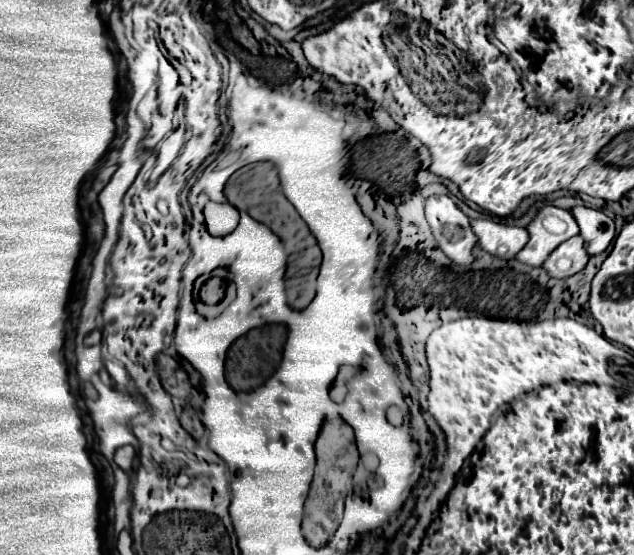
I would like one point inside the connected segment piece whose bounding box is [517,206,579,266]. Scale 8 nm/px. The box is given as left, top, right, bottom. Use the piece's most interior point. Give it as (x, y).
(552, 225)

